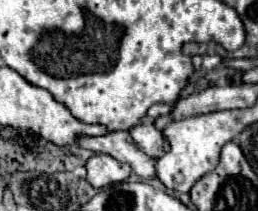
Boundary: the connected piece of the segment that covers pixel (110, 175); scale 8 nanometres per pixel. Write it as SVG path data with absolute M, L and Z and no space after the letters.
M92 155L88 161L86 161L86 181L96 187L96 189L102 189L102 187L108 187L112 183L120 183L124 181L128 175L130 175L130 165L124 165L120 161L116 161L114 157L108 157L108 155Z

